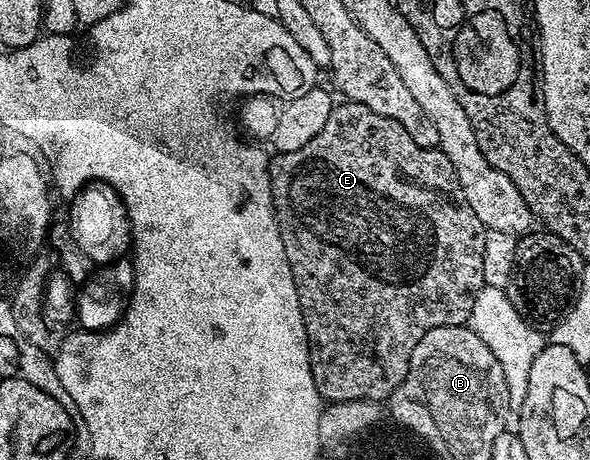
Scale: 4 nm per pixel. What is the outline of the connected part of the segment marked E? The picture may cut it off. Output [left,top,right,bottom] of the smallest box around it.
[268,100,486,398]

